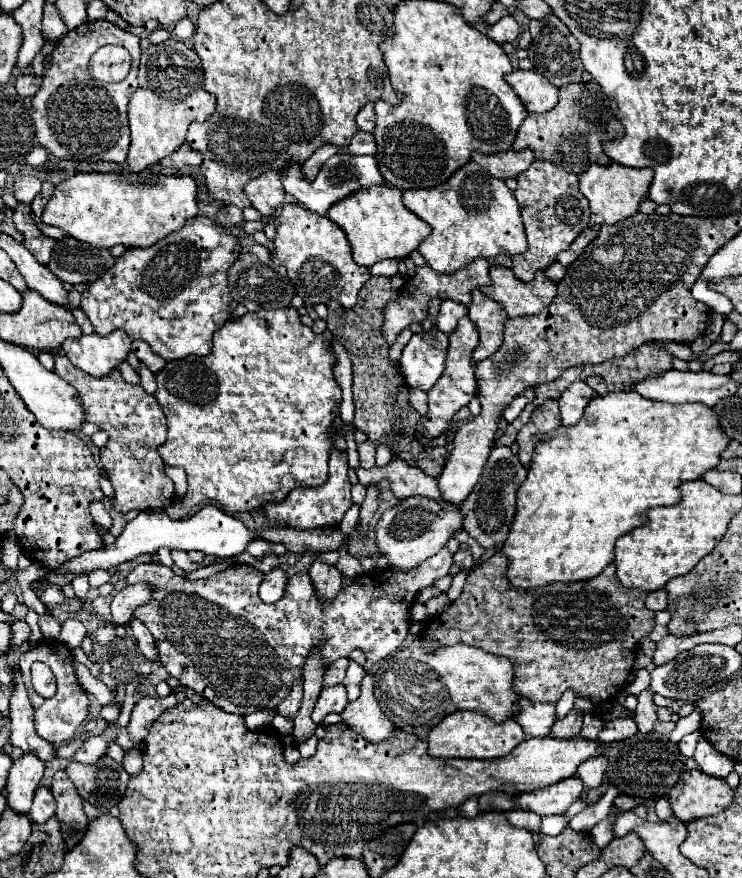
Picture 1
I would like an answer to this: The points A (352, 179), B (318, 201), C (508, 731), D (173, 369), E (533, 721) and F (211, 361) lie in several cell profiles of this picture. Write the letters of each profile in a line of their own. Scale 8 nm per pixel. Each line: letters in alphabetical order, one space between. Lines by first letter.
A B
C
D F
E

